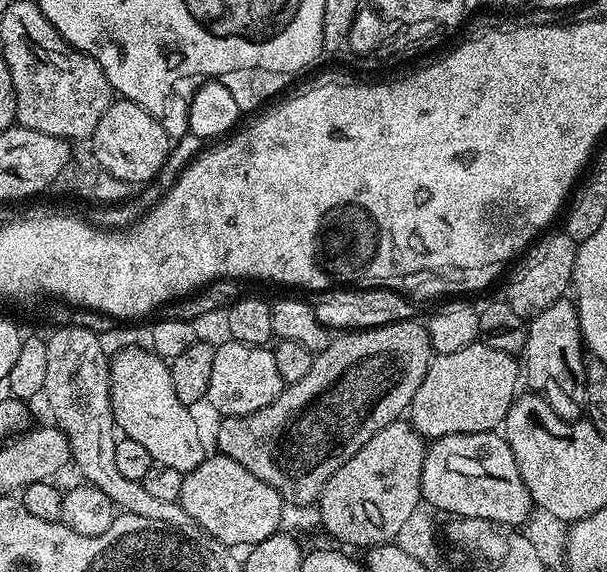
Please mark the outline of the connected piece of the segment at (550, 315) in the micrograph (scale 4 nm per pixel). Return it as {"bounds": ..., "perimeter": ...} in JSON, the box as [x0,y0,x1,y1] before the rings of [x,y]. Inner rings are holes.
{"bounds":[522,299,586,421],"perimeter":[[[563,299],[540,311],[529,322],[522,352],[524,381],[531,392],[543,396],[565,421],[579,420],[586,404],[586,353],[575,302]]]}

